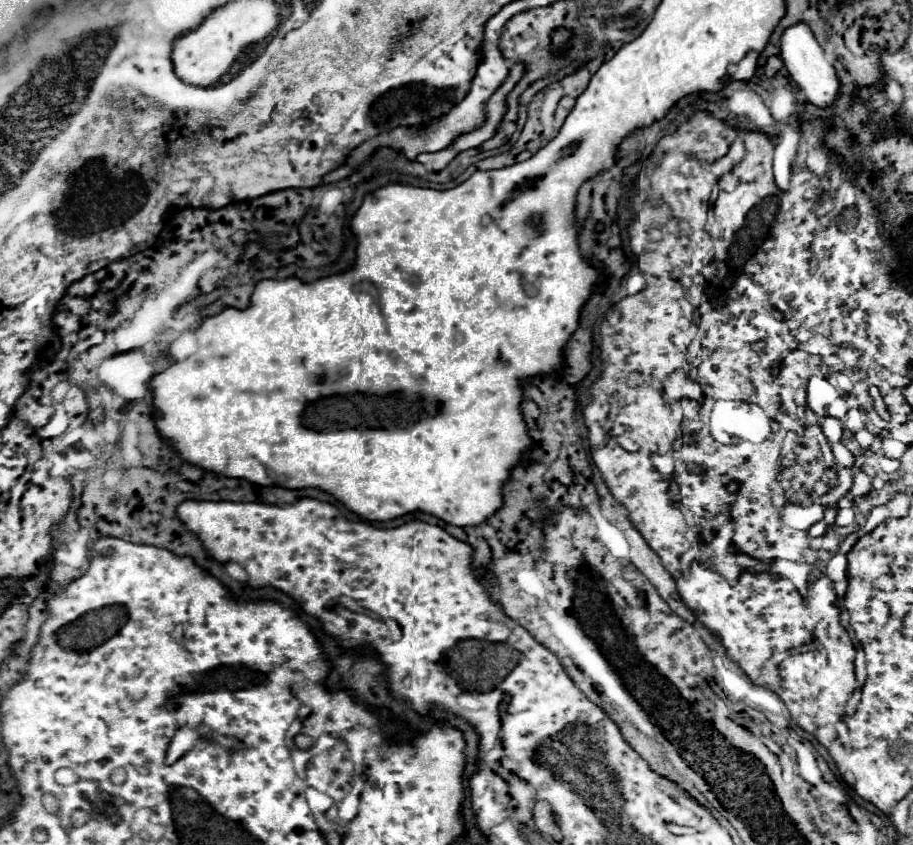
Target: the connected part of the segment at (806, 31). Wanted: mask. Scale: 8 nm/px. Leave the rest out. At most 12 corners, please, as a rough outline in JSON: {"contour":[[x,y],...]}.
{"contour":[[811,29],[781,37],[781,57],[809,103],[835,105],[841,83]]}

